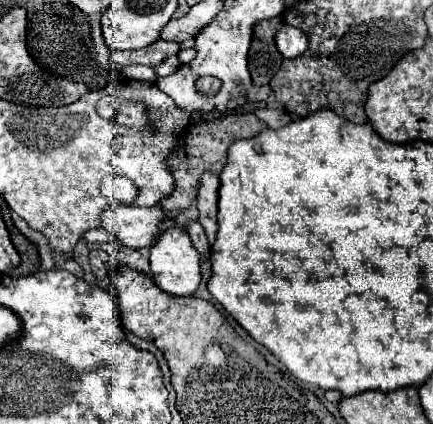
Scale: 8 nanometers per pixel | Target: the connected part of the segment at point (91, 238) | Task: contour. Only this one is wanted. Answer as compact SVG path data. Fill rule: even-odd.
M103 227L99 229L91 229L85 233L85 241L87 243L109 243L113 239L113 235L109 231L105 231Z

